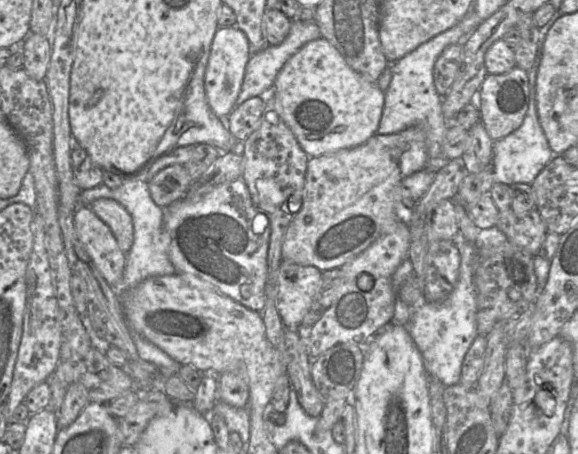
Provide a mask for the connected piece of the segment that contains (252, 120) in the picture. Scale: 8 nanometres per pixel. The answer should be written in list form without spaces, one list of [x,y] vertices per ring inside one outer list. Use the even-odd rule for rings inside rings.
[[[254,96],[236,106],[224,119],[229,131],[238,141],[244,141],[258,126],[265,102],[260,96]]]

